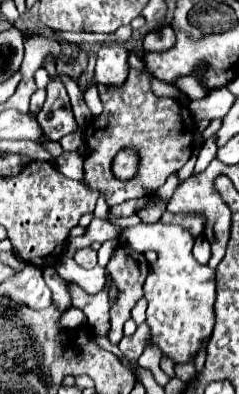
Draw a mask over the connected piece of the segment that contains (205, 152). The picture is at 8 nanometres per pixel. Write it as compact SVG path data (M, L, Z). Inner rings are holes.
M211 137L211 139L205 141L205 145L197 153L197 165L195 165L193 175L203 173L207 169L207 165L215 159L215 153L217 153L217 145L215 145L215 137Z

